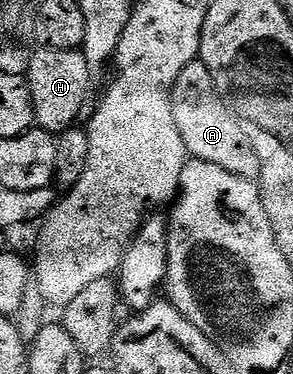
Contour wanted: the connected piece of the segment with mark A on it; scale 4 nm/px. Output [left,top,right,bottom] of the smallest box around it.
[169,60,260,180]

